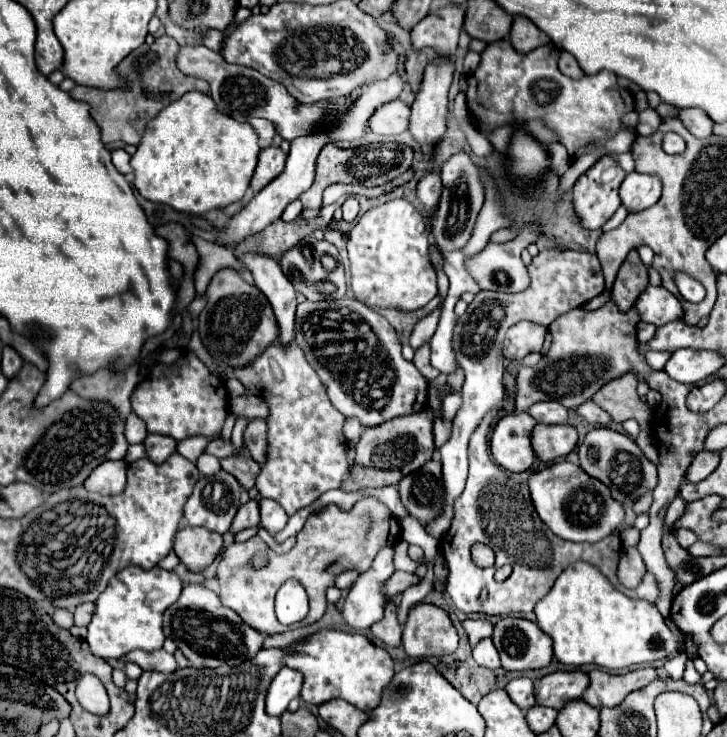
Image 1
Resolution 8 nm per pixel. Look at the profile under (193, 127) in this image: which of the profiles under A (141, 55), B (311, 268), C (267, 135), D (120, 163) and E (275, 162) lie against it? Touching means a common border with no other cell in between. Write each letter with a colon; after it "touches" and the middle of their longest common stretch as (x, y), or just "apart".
A: touches (165, 107)
B: apart
C: touches (256, 135)
D: touches (131, 166)
E: touches (254, 168)

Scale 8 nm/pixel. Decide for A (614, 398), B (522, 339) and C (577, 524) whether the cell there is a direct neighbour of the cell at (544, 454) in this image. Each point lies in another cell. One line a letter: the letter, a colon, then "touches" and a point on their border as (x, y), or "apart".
A: apart
B: apart
C: touches (555, 461)

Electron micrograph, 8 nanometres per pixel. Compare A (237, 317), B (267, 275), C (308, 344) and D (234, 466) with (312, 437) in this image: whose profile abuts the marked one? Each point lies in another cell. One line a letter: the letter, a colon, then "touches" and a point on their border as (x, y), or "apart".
A: touches (254, 359)
B: touches (283, 345)
C: touches (319, 380)
D: touches (257, 475)

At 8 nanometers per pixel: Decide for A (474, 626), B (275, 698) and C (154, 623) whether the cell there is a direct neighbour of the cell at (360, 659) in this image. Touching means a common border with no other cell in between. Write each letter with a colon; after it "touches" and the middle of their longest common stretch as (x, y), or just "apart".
A: apart
B: touches (300, 673)
C: apart

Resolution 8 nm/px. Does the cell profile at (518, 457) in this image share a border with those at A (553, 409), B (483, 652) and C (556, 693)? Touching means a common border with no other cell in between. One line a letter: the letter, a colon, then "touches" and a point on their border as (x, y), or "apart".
A: touches (532, 417)
B: apart
C: apart

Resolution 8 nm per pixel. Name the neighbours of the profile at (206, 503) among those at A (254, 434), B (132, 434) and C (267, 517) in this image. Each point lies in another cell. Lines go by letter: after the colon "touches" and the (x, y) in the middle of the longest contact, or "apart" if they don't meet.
A: apart
B: apart
C: apart

